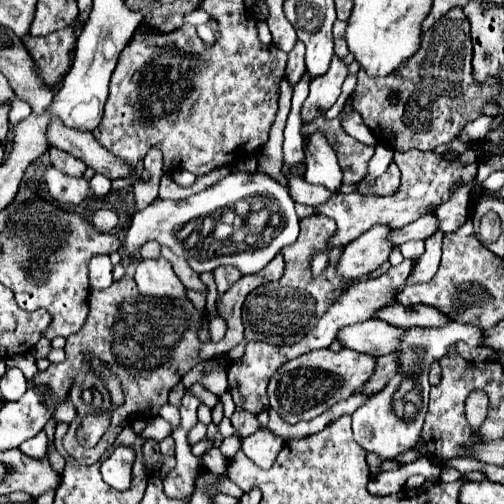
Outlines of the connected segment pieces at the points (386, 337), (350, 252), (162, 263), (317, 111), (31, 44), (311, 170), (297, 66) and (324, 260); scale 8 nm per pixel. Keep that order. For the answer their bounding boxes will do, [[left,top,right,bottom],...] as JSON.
[[338,320,408,356],[338,224,396,280],[134,258,188,298],[302,56,348,120],[22,26,74,88],[304,134,342,192],[286,40,306,86],[311,252,329,275]]

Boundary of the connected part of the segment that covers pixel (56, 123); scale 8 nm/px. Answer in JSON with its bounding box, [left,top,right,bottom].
[46,118,134,180]

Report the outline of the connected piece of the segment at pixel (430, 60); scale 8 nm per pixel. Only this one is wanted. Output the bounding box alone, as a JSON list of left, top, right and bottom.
[354,6,498,150]

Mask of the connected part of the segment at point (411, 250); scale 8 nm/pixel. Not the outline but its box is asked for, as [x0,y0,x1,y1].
[400,240,424,260]

